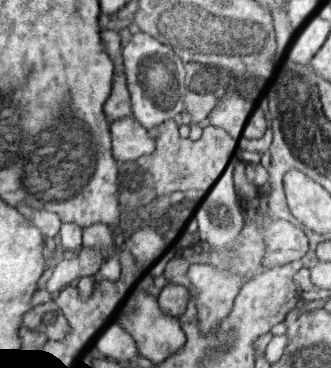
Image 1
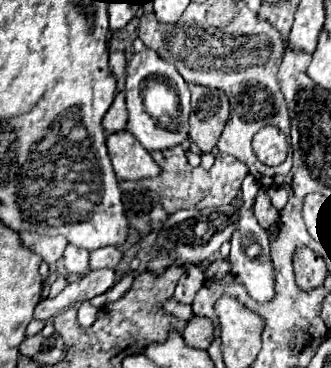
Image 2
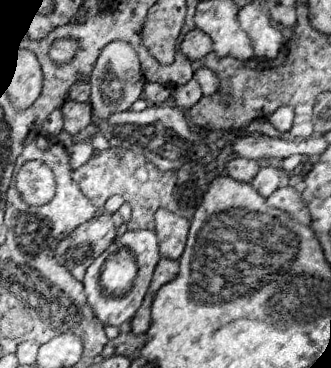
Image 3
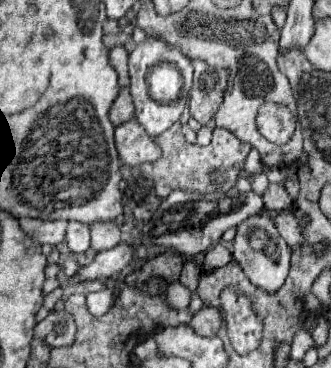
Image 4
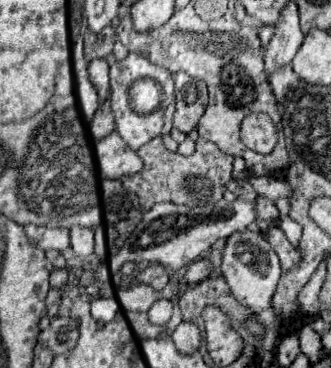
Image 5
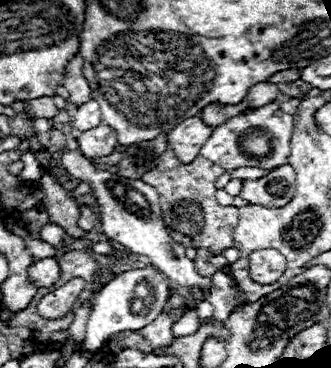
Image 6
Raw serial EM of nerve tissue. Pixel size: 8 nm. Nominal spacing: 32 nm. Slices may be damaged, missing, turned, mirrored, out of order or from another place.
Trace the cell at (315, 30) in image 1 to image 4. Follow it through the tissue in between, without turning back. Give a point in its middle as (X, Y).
(330, 50)

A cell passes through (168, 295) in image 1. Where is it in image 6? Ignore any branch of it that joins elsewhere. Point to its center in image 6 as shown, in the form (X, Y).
(44, 273)

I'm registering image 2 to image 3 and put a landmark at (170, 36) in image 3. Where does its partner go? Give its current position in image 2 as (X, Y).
(226, 332)

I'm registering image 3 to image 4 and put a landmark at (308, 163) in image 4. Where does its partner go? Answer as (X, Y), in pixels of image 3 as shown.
(26, 132)

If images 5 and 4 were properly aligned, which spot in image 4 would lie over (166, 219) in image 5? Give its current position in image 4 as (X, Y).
(179, 208)

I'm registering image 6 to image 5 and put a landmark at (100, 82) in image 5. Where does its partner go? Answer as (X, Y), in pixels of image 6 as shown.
(255, 98)

